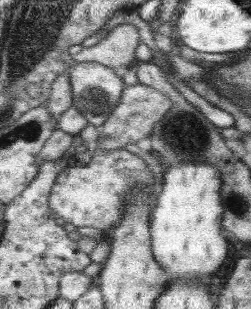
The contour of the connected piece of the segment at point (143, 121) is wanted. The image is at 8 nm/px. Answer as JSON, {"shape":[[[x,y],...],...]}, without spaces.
{"shape":[[[140,83],[133,86],[126,85],[122,90],[118,105],[99,128],[101,134],[96,141],[96,150],[98,148],[100,150],[119,150],[124,147],[124,144],[136,144],[140,139],[148,137],[154,124],[164,119],[164,114],[170,110],[172,105],[172,99],[154,87]]]}

